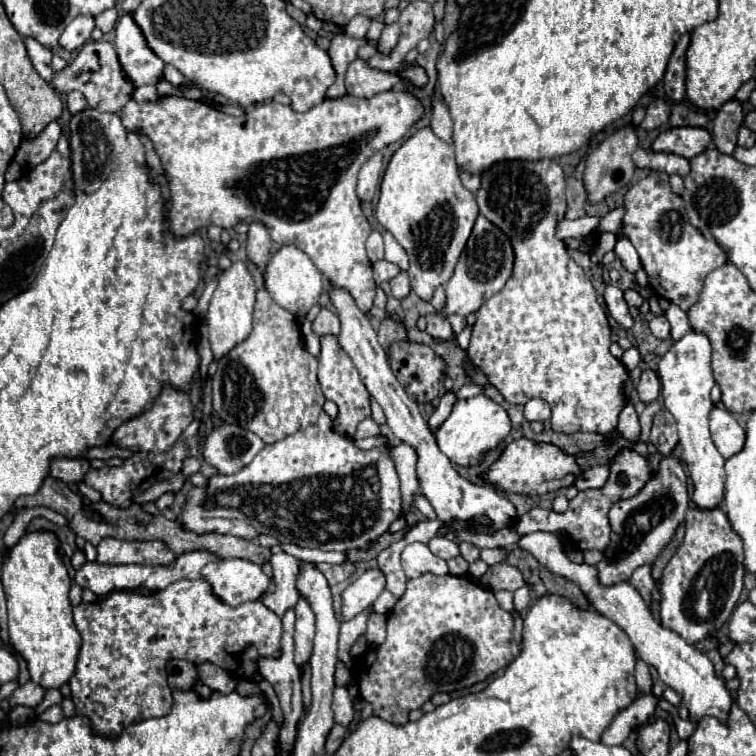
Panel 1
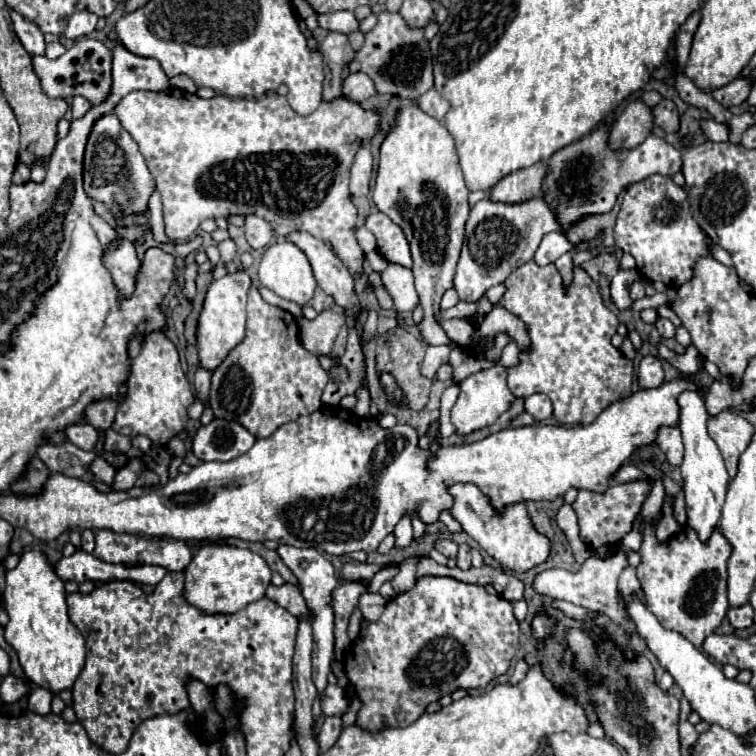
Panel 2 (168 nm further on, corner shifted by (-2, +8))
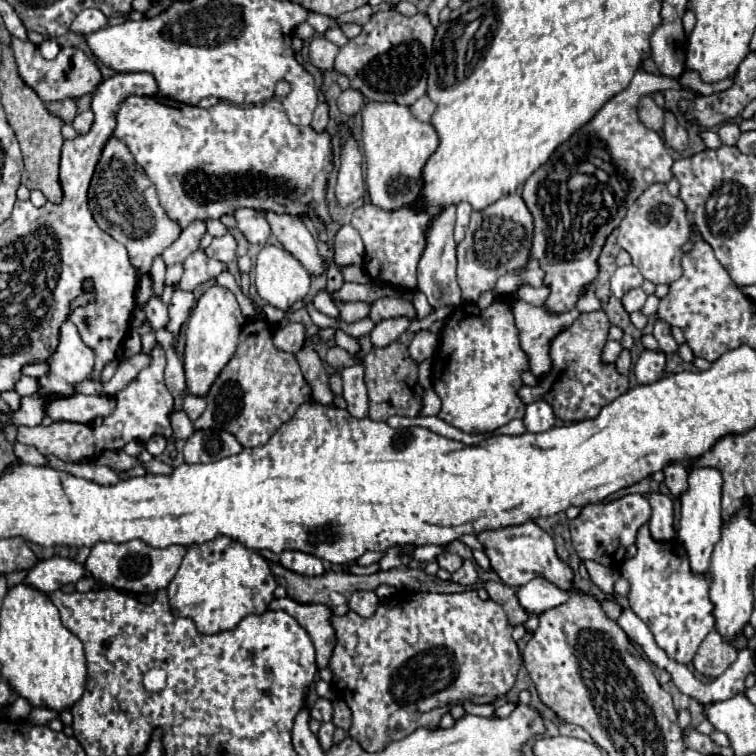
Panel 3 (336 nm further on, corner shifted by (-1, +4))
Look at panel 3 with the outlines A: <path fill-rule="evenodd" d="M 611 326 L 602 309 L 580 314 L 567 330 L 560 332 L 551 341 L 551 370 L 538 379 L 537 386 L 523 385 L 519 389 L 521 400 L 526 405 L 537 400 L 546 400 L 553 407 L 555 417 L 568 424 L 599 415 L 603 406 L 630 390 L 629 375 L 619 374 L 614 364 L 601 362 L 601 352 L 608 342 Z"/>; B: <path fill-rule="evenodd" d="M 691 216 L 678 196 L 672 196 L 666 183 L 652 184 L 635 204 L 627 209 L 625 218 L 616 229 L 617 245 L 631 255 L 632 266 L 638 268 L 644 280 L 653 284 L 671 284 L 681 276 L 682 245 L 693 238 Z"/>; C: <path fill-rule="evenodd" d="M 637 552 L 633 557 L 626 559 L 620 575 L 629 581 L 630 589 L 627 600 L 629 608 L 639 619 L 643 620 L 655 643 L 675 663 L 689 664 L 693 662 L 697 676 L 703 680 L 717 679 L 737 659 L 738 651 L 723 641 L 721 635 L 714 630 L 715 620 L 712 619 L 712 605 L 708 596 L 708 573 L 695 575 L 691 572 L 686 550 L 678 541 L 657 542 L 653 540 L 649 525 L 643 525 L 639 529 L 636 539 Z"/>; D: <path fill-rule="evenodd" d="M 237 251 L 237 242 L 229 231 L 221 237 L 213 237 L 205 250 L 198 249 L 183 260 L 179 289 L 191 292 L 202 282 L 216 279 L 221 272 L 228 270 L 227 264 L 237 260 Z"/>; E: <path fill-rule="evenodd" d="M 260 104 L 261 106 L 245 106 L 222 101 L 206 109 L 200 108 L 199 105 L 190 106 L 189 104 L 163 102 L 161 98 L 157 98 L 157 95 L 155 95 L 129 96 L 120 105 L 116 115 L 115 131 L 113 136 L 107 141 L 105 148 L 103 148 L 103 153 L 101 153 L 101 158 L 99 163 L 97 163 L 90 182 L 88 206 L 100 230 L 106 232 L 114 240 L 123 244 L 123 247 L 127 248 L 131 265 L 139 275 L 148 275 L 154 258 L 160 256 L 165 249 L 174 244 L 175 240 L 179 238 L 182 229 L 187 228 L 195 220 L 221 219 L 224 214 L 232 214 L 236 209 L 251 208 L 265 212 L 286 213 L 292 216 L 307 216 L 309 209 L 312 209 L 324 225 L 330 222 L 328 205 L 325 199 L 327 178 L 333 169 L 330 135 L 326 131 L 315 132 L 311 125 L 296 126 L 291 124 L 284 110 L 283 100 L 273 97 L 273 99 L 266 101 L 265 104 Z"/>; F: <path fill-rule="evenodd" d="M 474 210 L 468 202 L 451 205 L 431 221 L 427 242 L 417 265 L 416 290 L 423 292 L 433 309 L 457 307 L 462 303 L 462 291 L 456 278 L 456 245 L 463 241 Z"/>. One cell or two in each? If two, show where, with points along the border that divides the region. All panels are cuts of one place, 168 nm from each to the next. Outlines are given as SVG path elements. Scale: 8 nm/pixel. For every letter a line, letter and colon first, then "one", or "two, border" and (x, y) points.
A: one
B: one
C: two, border (713, 628), (700, 642), (692, 657), (692, 661)
D: two, border (204, 250), (211, 257), (215, 257), (226, 264)
E: two, border (113, 136), (124, 143), (134, 161), (153, 184), (158, 203), (162, 209), (182, 228)
F: two, border (456, 205), (453, 227), (453, 241), (456, 244)

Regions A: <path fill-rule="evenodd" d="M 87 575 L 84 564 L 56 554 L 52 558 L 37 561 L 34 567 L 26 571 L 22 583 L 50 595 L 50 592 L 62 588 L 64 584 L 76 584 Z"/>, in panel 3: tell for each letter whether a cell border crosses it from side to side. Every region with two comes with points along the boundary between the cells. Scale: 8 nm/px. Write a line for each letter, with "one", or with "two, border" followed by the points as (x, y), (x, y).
A: one

